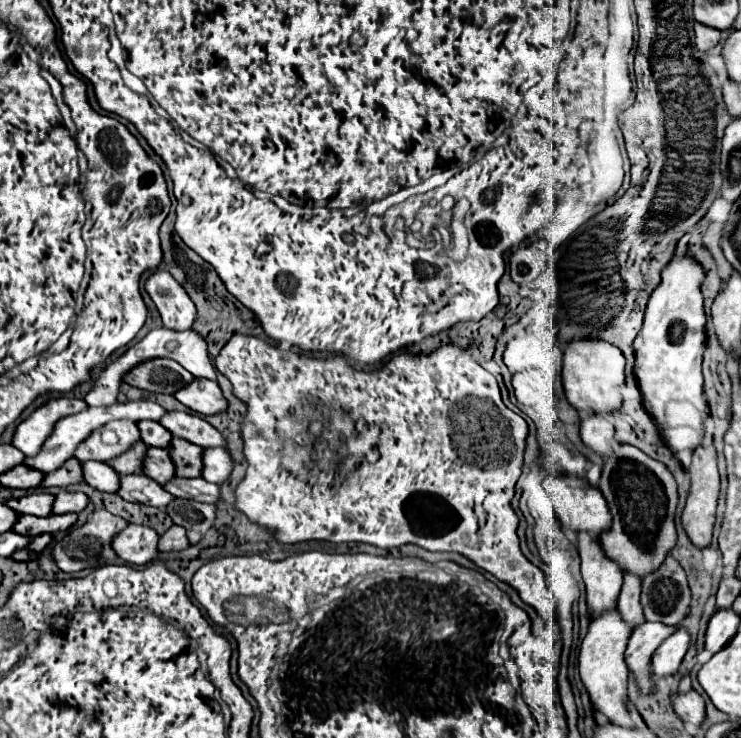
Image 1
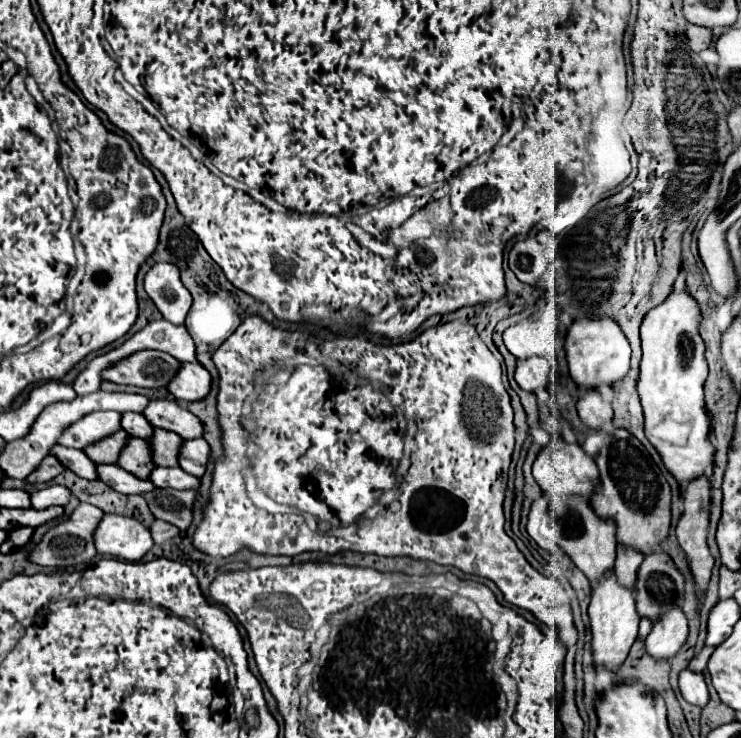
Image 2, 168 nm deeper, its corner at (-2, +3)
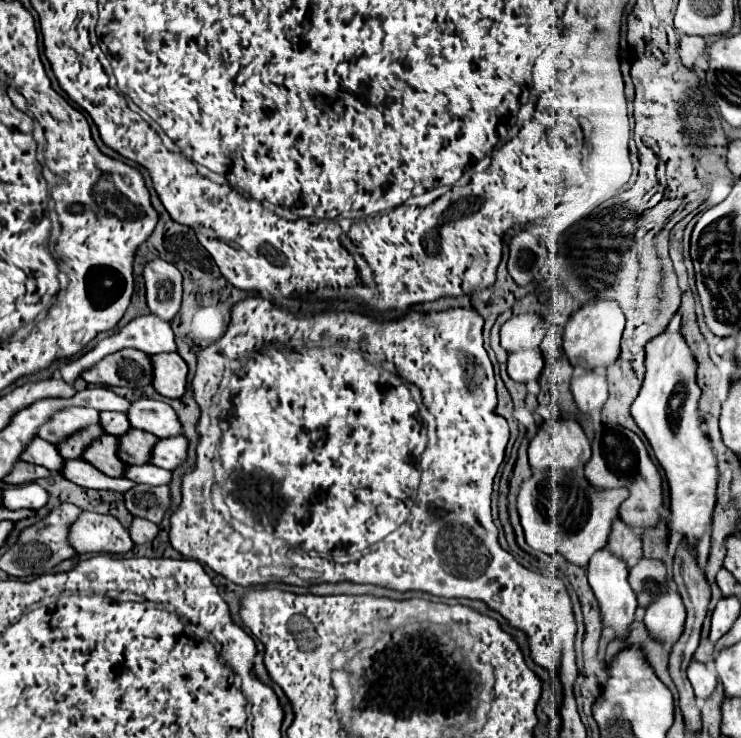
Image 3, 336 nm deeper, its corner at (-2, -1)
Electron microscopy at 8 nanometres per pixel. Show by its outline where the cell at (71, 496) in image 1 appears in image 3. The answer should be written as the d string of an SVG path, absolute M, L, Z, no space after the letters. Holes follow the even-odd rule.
M24 484L24 486L12 486L4 488L4 506L10 510L38 510L46 504L48 492L38 484Z

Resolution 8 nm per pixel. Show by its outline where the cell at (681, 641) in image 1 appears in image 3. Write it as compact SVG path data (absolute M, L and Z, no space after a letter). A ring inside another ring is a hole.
M664 592L652 606L646 606L644 624L662 644L674 644L684 630L686 610L678 592Z

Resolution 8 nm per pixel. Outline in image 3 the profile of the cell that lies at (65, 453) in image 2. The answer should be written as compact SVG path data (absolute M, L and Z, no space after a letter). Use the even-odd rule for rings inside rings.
M32 438L32 442L28 442L24 454L20 454L20 460L30 462L30 464L40 464L44 468L48 468L50 472L56 472L62 468L62 456L56 452L56 446L50 442L44 442L42 438Z

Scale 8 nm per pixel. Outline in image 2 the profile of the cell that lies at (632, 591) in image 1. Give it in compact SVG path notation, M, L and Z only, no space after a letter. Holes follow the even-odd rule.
M618 546L618 556L616 556L616 564L614 564L614 574L616 580L626 586L628 590L634 590L636 584L636 574L640 568L640 562L644 560L644 554L632 548L624 548Z

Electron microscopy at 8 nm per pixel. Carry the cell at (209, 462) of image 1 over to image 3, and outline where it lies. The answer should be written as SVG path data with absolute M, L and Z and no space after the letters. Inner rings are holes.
M184 436L162 438L152 448L150 464L160 466L164 470L174 470L176 466L180 466L186 460L186 450L188 450L188 440Z

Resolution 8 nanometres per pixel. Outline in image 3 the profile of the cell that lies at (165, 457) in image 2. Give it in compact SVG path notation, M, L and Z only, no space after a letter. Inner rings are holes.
M130 428L128 434L118 438L118 442L120 442L120 460L124 460L126 464L148 464L152 446L158 440L154 434Z

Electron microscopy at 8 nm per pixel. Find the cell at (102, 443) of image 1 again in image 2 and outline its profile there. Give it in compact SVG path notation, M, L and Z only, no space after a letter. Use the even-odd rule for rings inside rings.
M92 412L88 416L84 416L82 420L78 420L74 426L70 426L62 434L60 444L68 446L68 448L84 450L86 446L92 446L92 444L112 436L114 432L122 430L120 418L122 418L122 414L116 414L116 412Z

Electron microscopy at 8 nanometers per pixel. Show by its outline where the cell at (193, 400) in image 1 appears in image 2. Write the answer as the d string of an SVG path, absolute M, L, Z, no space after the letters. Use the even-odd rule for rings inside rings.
M182 364L176 378L168 384L168 390L180 402L198 402L212 390L212 376L204 366Z

